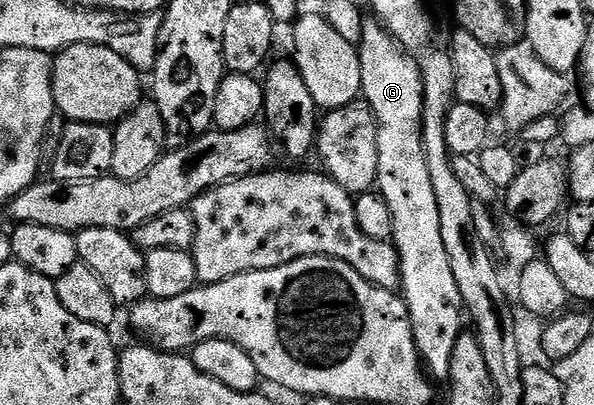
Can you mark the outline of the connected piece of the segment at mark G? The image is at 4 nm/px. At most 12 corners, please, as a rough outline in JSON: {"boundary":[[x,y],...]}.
{"boundary":[[379,21],[358,50],[376,187],[420,362],[450,373],[466,312],[422,145],[422,73]]}

